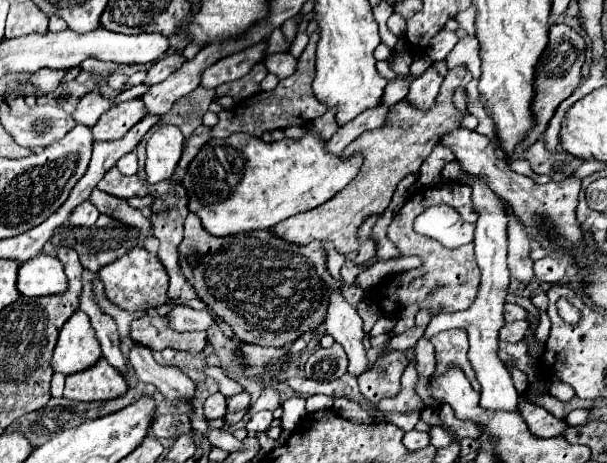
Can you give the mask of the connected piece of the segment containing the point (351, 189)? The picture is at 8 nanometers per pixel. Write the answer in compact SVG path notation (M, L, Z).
M460 65L460 67L448 69L432 109L422 111L406 99L392 105L388 111L386 123L382 127L362 133L344 149L342 157L352 157L360 153L364 163L358 175L342 189L342 193L336 193L330 201L326 201L326 205L320 205L318 209L294 215L288 221L274 225L272 233L292 245L308 245L310 241L318 239L318 241L334 243L334 249L338 253L358 251L358 245L360 245L358 229L364 223L364 219L370 215L380 215L388 207L392 193L396 191L396 185L406 175L420 171L422 161L432 153L432 149L442 141L446 133L452 133L454 129L462 127L464 113L456 109L452 95L456 89L466 89L468 81L472 81L472 75L464 65Z

